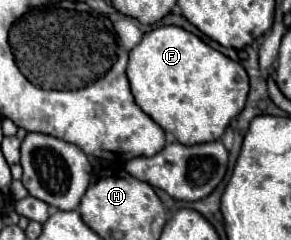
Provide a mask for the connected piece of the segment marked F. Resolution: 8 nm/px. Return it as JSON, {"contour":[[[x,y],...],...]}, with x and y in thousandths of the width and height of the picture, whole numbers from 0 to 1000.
{"contour":[[[550,108],[495,142],[481,183],[447,217],[440,258],[440,333],[467,433],[570,550],[598,558],[619,600],[694,600],[749,583],[790,508],[832,467],[852,400],[852,308],[845,292],[756,225],[749,208],[701,183],[680,150],[639,133],[612,108]]]}

